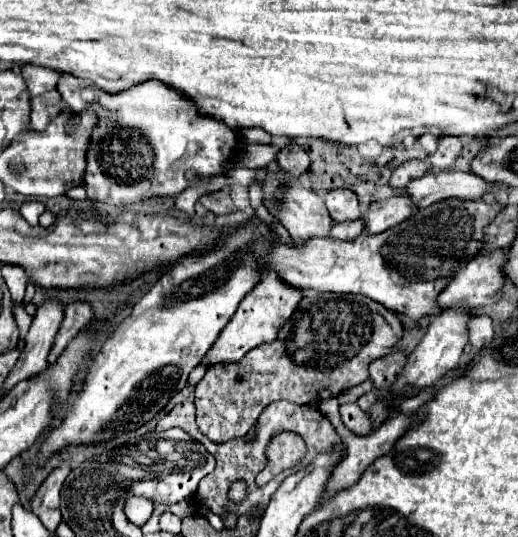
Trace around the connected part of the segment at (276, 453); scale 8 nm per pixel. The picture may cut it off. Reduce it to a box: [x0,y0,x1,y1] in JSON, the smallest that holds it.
[256,434,304,486]

